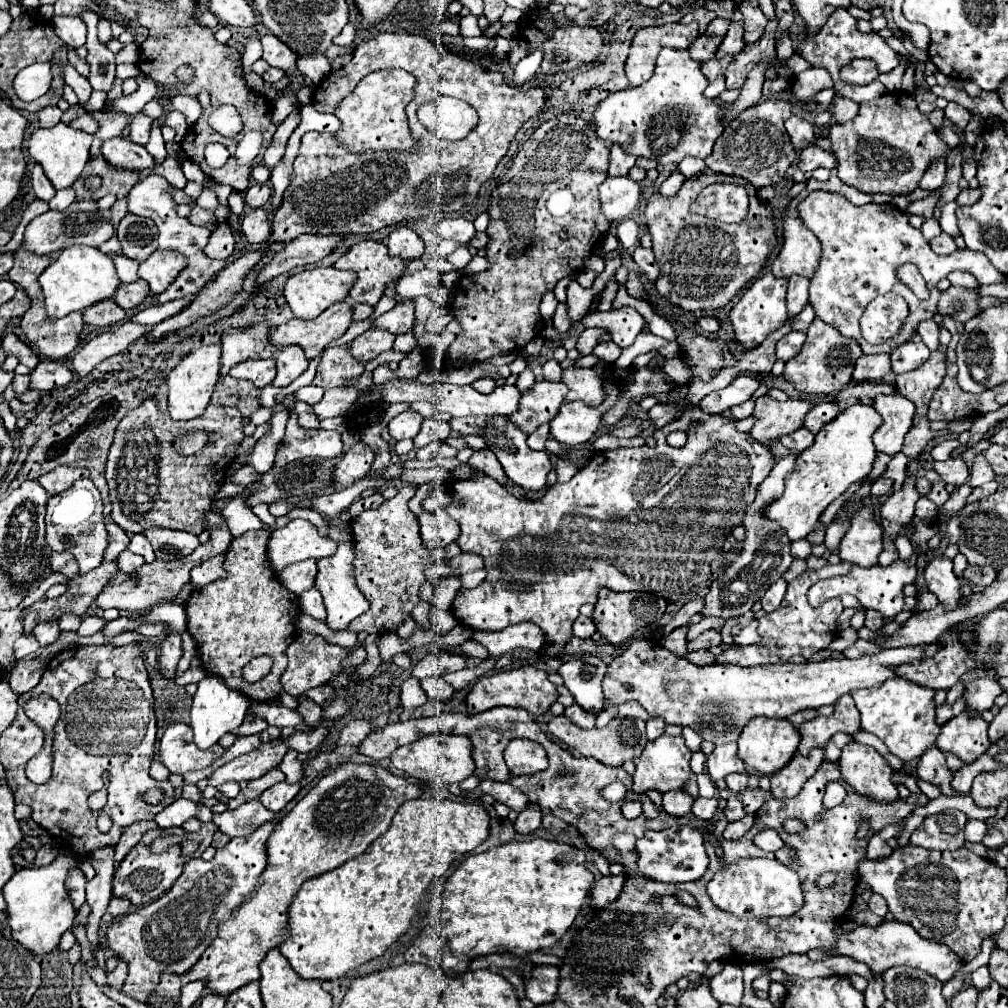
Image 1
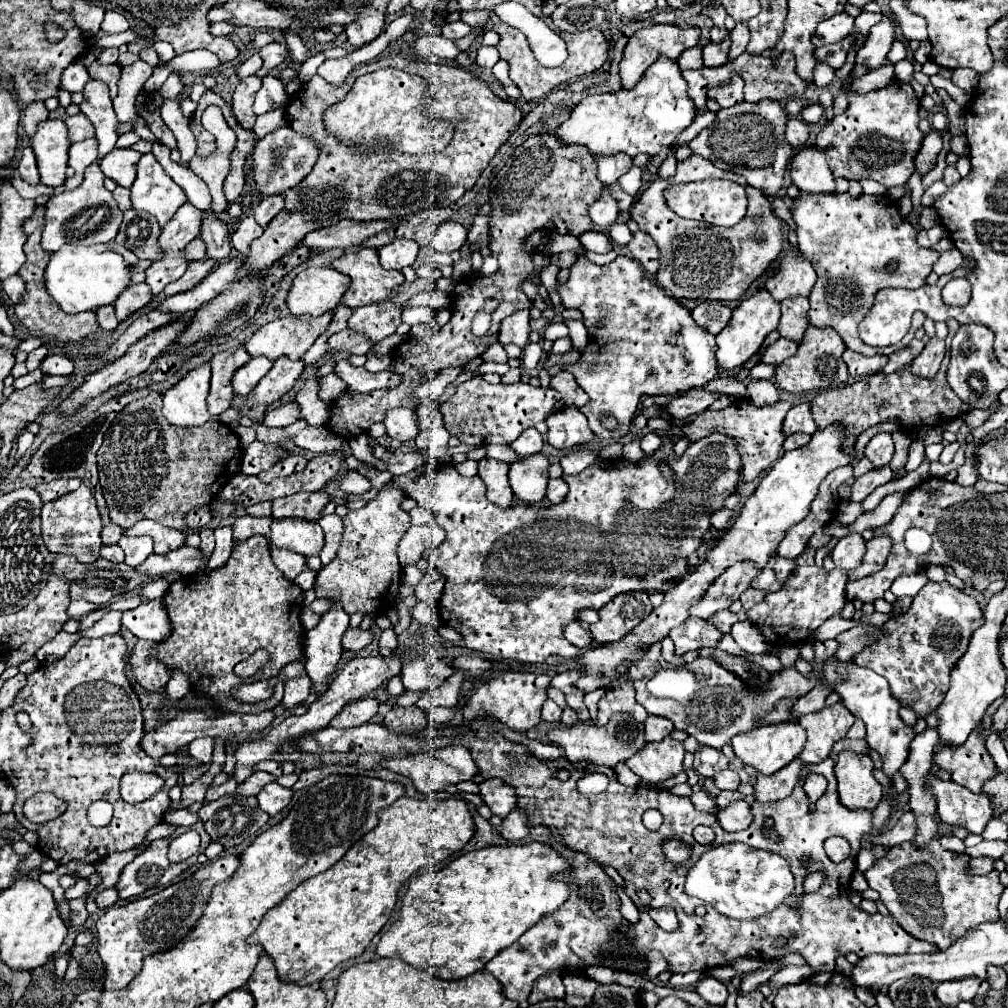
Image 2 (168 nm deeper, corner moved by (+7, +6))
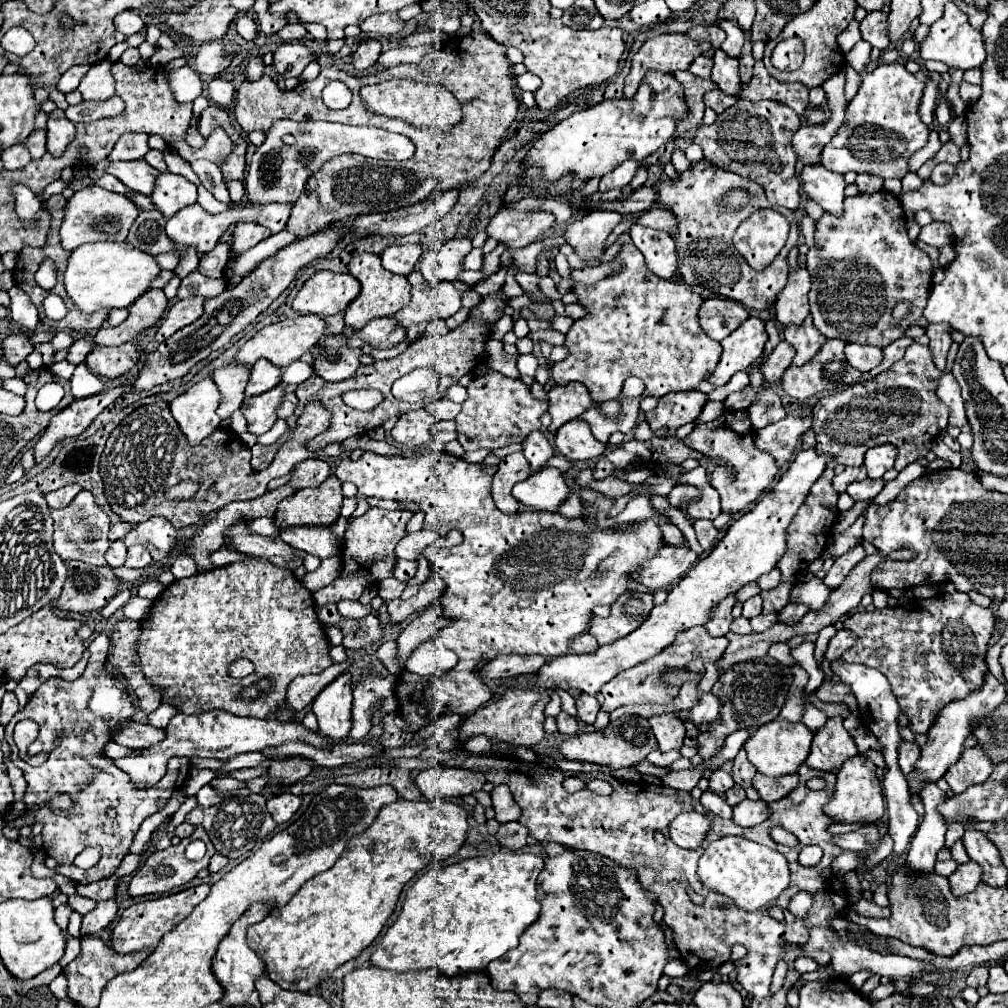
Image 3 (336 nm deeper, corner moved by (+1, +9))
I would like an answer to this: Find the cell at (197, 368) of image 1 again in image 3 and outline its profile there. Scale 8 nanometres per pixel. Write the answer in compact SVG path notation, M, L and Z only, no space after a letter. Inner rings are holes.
M211 377L195 383L189 391L177 397L169 407L173 419L179 423L189 445L199 445L209 433L219 427L217 417L219 389Z

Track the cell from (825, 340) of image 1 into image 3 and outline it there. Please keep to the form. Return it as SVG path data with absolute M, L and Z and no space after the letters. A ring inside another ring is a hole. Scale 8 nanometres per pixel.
M829 339L829 341L821 347L821 351L819 351L809 363L805 363L805 365L801 365L801 367L791 365L791 367L785 371L783 379L781 379L783 391L785 391L787 395L791 395L793 399L797 399L797 401L805 401L805 399L809 399L811 395L821 393L821 391L843 391L845 387L855 385L855 383L859 381L859 377L861 377L861 371L853 369L853 367L845 361L843 349L845 349L845 341Z

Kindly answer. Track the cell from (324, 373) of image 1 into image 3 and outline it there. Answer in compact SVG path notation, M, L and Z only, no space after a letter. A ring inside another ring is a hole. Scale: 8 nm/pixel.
M387 317L369 321L361 331L355 331L353 335L371 343L375 349L389 349L407 339L407 329L403 325L397 325L397 319Z

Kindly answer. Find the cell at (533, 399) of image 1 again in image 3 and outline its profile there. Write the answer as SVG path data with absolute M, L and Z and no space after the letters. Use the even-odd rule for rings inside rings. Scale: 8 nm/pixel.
M475 369L473 381L467 387L469 397L463 403L461 413L457 415L457 441L465 451L475 449L499 449L511 443L521 443L529 433L541 429L539 417L547 411L547 401L537 401L531 397L531 391L521 379L509 379L493 369Z

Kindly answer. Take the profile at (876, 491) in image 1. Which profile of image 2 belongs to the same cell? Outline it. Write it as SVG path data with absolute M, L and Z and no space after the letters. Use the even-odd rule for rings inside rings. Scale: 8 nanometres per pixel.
M889 466L881 468L881 470L871 470L863 476L859 476L855 482L853 482L853 492L851 492L851 500L853 502L863 502L877 486L881 484L887 484L889 480L893 478L893 470Z

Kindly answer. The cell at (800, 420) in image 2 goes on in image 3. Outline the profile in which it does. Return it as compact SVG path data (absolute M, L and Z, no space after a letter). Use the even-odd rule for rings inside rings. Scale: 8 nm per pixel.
M789 415L779 423L759 429L755 433L755 445L757 445L757 449L769 453L777 461L777 467L783 469L791 461L797 441L807 429L811 429L811 419L801 419L801 417Z

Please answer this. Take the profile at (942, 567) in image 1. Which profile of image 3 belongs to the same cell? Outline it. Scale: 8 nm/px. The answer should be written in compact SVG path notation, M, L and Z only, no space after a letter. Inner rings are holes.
M965 593L953 595L937 595L933 599L913 601L905 607L885 607L875 611L855 611L845 619L845 629L857 633L857 643L841 655L845 663L861 663L871 669L879 669L891 683L893 693L899 701L901 713L909 719L909 729L913 733L929 731L929 725L937 719L937 713L949 703L959 701L969 693L969 689L977 689L981 681L985 681L987 663L987 643L993 635L997 619L991 609L975 605Z

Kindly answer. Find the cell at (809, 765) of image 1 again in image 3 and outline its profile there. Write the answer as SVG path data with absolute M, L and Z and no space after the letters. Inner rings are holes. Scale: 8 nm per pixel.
M757 773L757 775L753 777L753 787L757 789L761 801L765 801L765 803L773 803L773 801L783 799L789 791L793 791L793 789L797 787L797 783L799 783L797 773L793 773L793 775L783 775L783 777L779 777L777 781L775 781L773 777L765 777L765 775L761 775L761 773Z

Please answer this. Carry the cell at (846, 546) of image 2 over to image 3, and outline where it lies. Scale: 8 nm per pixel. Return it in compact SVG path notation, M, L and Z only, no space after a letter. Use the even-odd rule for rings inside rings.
M857 545L857 547L851 549L849 553L841 555L839 559L835 559L833 567L827 571L823 583L829 585L829 589L837 589L837 587L841 585L841 581L849 575L849 571L851 571L863 557L865 557L865 551L863 551L861 545Z

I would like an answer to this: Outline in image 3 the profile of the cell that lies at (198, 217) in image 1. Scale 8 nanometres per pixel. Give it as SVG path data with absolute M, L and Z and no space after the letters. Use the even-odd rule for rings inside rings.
M219 243L211 253L205 253L199 259L197 271L207 277L223 277L223 269L225 269L227 261L229 261L229 245Z

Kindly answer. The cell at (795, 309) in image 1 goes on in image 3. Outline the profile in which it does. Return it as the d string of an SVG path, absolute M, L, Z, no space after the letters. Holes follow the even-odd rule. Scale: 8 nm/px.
M807 317L803 321L803 325L799 325L799 327L795 327L795 325L785 327L783 339L795 347L793 365L805 365L807 361L811 361L815 357L815 353L821 349L821 343L827 341L819 333L819 329L815 329L811 317Z

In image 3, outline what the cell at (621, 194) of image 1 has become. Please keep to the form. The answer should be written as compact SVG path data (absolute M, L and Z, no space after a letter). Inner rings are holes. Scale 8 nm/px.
M591 211L581 219L567 223L563 239L575 249L585 265L597 267L605 253L605 241L621 219L623 215L617 211Z

